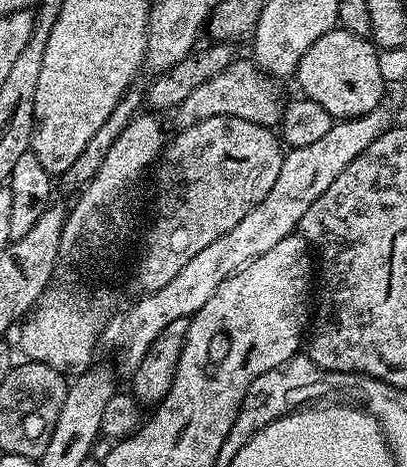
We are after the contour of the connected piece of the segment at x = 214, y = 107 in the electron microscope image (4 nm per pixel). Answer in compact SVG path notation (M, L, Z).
M235 60L224 72L216 72L200 88L192 88L184 101L176 107L179 127L191 126L208 116L236 116L240 120L252 120L261 126L277 127L282 121L282 114L287 106L287 99L282 99L282 90L277 81L265 74L252 60Z

